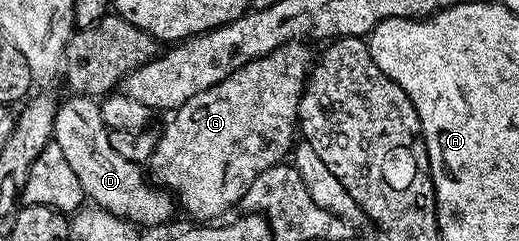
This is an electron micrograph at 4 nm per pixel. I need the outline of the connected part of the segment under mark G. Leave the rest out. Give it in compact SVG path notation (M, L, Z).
M305 42L284 44L271 54L247 62L235 70L223 82L215 82L203 94L195 94L182 108L176 109L165 128L165 133L157 136L153 156L147 168L153 171L152 179L162 189L168 190L194 216L197 222L213 222L216 216L233 208L241 199L249 196L249 188L262 179L270 170L276 169L281 159L294 147L293 132L298 131L297 111L301 105L301 95L305 93L305 82L309 79L314 53L309 53L310 45Z

